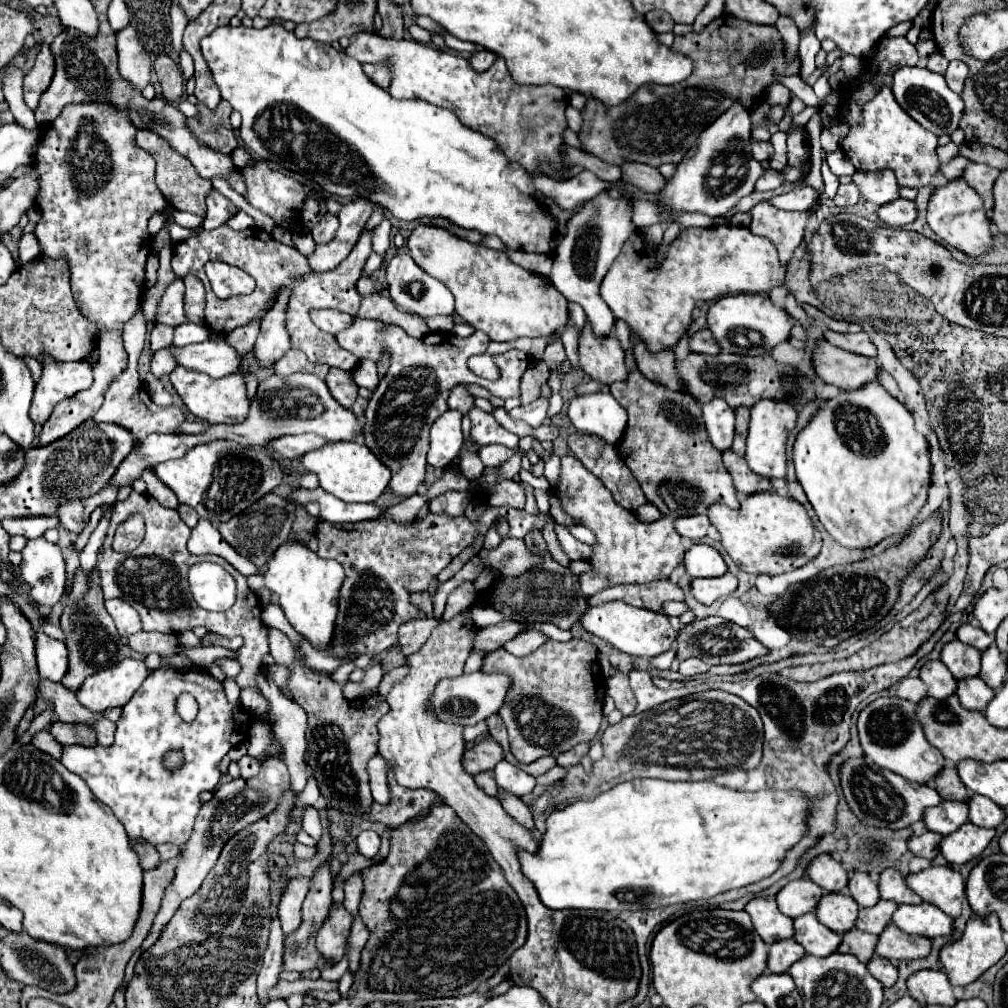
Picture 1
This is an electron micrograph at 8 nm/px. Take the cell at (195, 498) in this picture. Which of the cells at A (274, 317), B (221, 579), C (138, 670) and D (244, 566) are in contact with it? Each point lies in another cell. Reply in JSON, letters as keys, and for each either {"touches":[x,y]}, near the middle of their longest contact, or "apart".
{"A":"apart","B":"apart","C":"apart","D":{"touches":[209,521]}}

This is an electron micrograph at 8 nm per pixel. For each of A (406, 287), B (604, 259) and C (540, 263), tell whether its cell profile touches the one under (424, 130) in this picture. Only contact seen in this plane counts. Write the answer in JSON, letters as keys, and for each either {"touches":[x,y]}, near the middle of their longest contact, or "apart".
{"A":"apart","B":{"touches":[566,227]},"C":{"touches":[528,252]}}

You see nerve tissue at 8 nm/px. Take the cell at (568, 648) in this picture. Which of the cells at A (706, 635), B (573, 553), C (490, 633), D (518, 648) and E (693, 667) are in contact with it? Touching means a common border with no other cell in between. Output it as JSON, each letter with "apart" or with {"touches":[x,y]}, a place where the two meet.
{"A":"apart","B":"apart","C":{"touches":[496,649]},"D":{"touches":[525,654]},"E":"apart"}

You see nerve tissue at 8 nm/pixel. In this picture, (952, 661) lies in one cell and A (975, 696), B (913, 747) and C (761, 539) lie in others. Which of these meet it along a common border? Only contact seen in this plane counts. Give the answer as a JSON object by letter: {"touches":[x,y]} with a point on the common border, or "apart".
{"A":{"touches":[968,677]},"B":"apart","C":"apart"}

